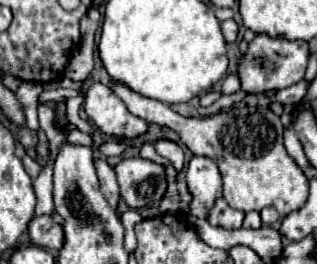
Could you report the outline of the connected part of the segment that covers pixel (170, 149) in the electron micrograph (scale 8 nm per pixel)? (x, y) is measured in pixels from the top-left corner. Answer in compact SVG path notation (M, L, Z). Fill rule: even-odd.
M160 139L152 142L152 145L159 155L167 158L167 160L173 164L173 168L177 170L177 174L183 170L183 164L185 164L185 160L183 160L183 150L181 150L181 146L179 146L177 142Z

